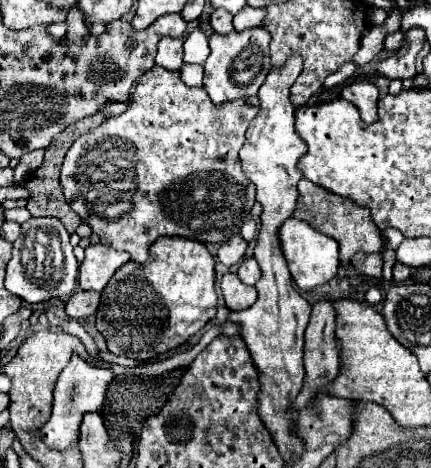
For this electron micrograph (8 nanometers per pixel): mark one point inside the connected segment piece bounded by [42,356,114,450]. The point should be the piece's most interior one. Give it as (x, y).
(80, 388)

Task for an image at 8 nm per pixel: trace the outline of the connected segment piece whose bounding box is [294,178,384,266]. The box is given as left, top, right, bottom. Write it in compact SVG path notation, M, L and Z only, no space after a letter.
M306 178L300 180L298 192L300 192L300 198L298 198L298 208L294 212L294 218L312 224L312 228L316 228L318 232L322 232L326 236L332 236L340 244L340 254L342 254L340 262L344 266L350 264L350 260L356 252L372 254L372 252L382 250L382 244L384 244L382 234L376 228L376 224L372 222L368 208L354 204L350 198L344 198L344 196L338 196L338 194L326 190L326 188L320 188Z

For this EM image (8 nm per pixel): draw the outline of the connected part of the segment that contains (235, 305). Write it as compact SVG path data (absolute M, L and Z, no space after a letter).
M224 274L220 288L228 310L244 310L256 300L256 288L242 284L236 274Z

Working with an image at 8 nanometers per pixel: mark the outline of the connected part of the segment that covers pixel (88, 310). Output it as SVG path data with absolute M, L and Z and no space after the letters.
M74 292L70 296L70 300L66 302L66 314L74 320L94 316L96 308L98 308L98 302L100 302L98 292Z

